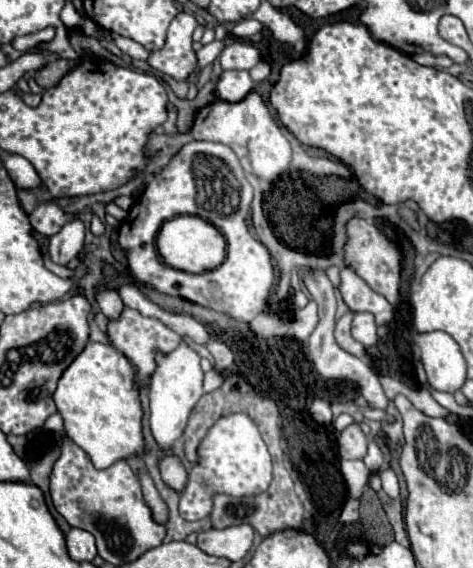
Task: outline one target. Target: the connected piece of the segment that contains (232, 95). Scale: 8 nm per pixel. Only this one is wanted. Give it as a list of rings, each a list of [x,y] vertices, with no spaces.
[[[230,70],[230,72],[222,72],[216,92],[218,92],[220,100],[240,102],[248,92],[252,92],[252,88],[254,88],[254,80],[250,78],[248,72]]]

